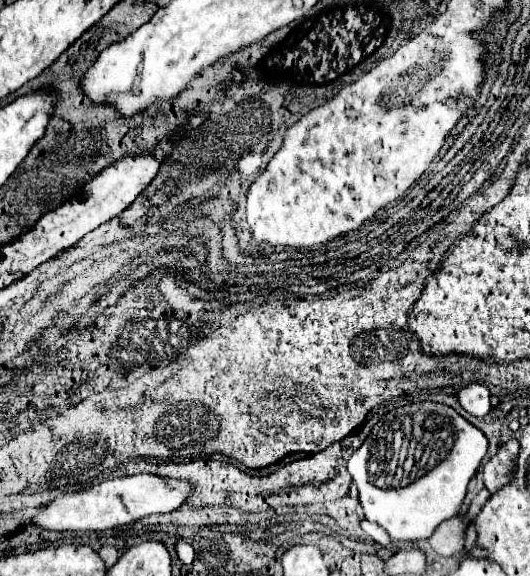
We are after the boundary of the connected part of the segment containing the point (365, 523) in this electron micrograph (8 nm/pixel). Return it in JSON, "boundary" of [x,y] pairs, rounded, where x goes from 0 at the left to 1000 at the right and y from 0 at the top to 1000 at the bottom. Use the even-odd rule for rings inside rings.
{"boundary":[[[681,903],[681,917],[685,917],[685,924],[696,931],[696,934],[704,934],[704,938],[719,938],[719,944],[726,944],[726,948],[734,948],[734,931],[730,931],[730,924],[726,920],[719,920],[711,910],[704,910],[704,906],[696,906],[696,903]]]}

